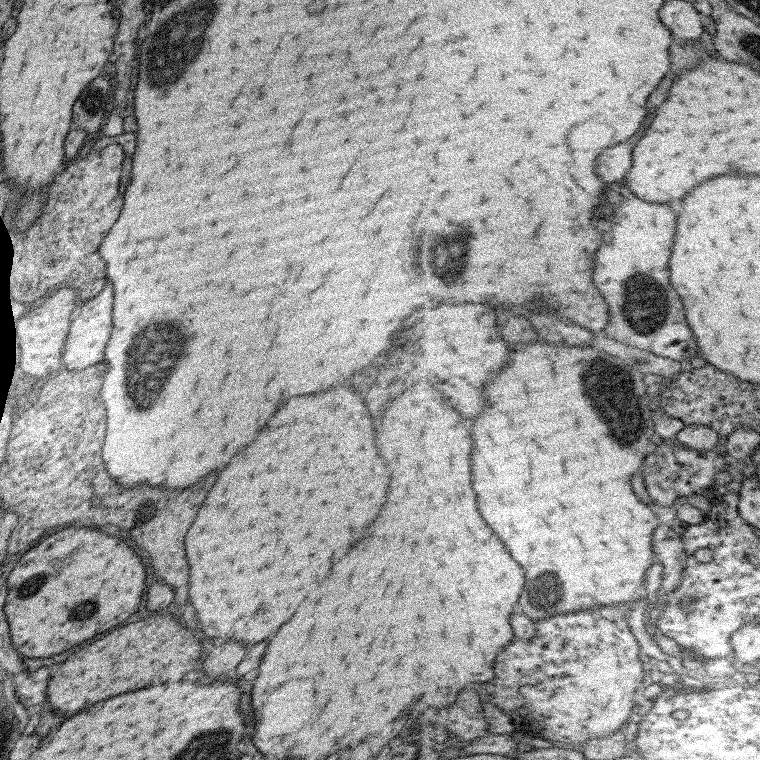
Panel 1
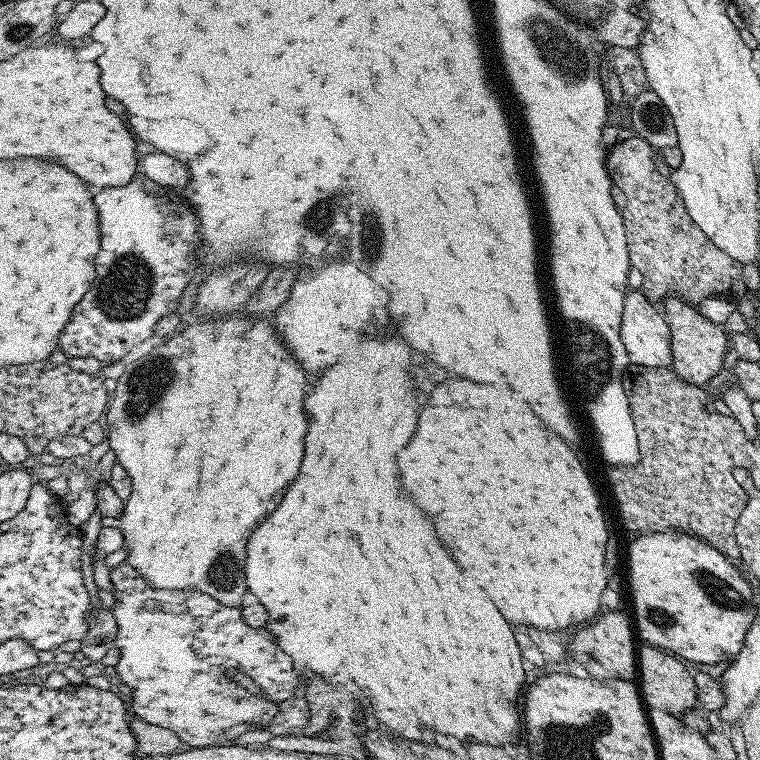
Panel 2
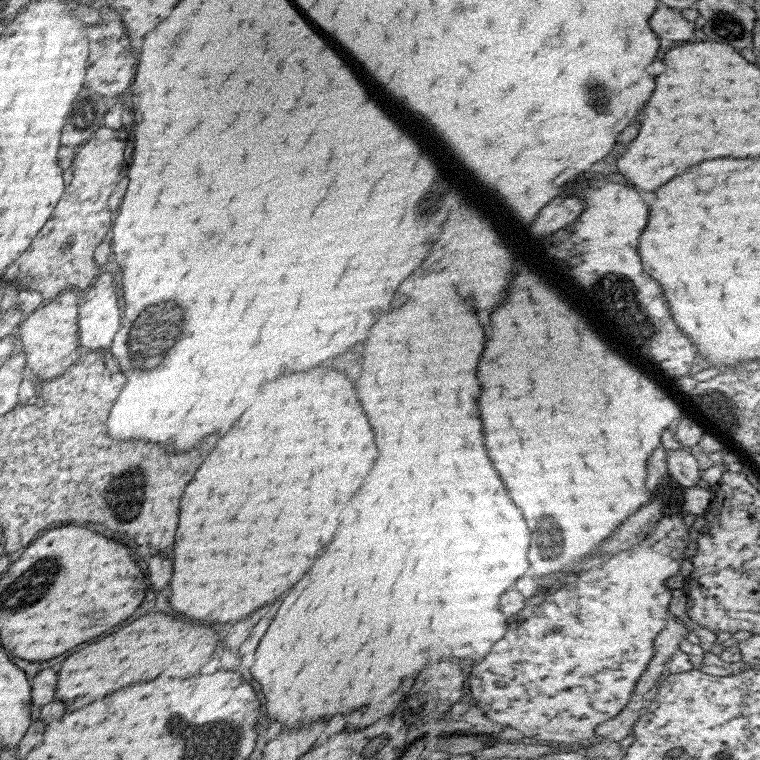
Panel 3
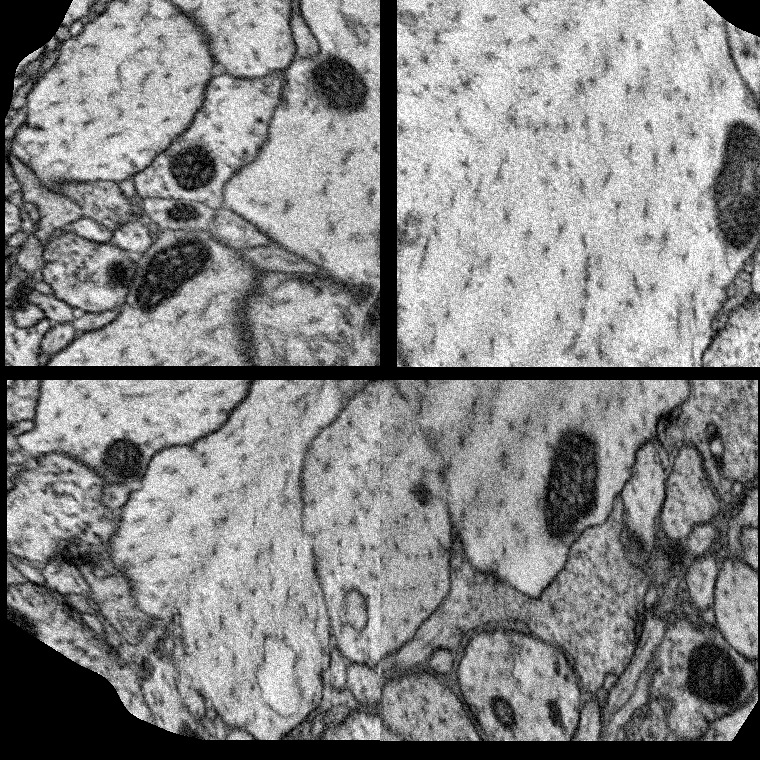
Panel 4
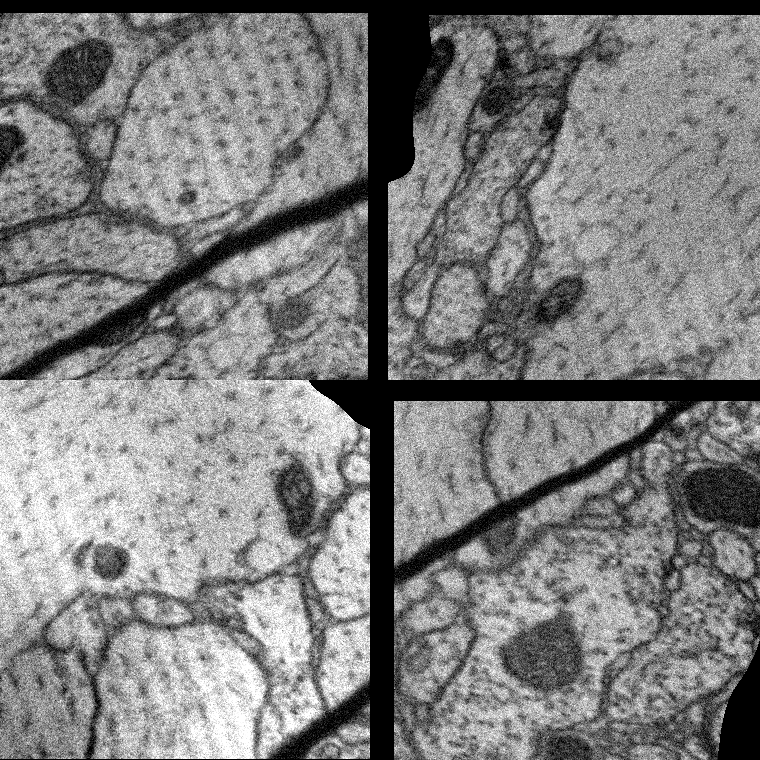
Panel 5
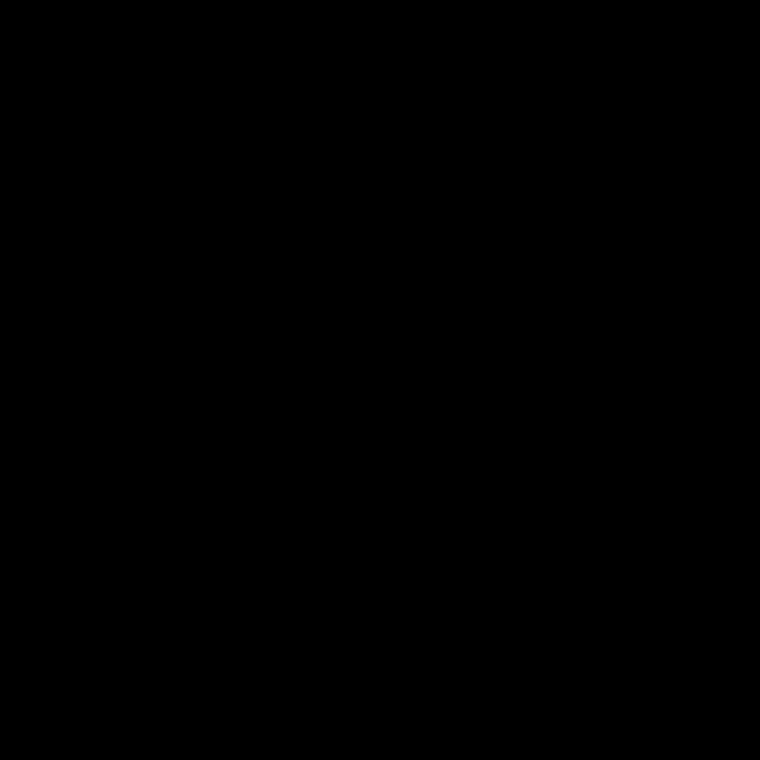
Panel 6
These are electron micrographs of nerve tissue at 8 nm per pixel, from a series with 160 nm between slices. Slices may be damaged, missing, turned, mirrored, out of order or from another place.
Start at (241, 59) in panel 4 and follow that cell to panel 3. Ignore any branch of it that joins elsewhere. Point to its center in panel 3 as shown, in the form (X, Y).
(708, 102)

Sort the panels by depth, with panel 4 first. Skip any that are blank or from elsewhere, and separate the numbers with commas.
4, 1, 2, 3, 5

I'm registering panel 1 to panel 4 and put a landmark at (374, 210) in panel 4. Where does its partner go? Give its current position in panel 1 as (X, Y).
(471, 255)

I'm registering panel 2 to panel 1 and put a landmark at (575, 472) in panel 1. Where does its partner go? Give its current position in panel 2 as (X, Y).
(190, 471)

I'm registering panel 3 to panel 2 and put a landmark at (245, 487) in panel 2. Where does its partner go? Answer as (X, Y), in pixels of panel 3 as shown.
(532, 475)

